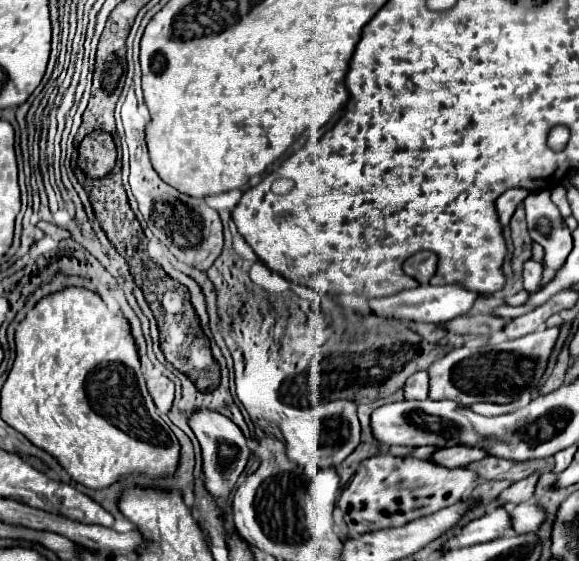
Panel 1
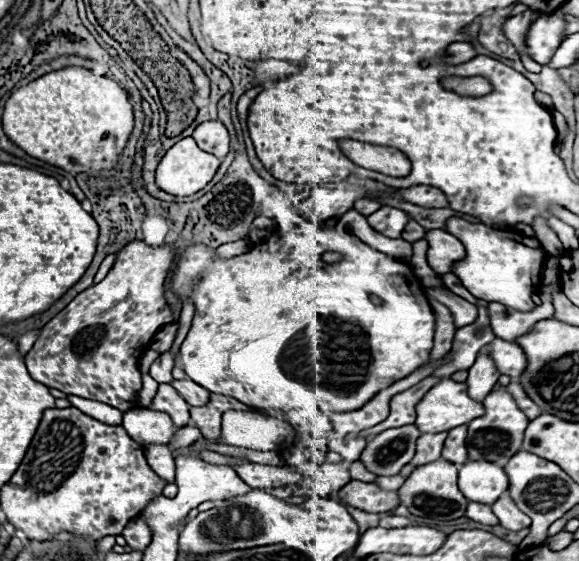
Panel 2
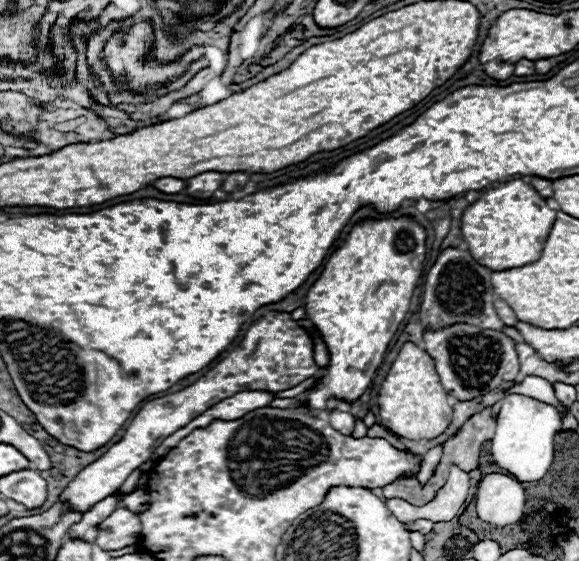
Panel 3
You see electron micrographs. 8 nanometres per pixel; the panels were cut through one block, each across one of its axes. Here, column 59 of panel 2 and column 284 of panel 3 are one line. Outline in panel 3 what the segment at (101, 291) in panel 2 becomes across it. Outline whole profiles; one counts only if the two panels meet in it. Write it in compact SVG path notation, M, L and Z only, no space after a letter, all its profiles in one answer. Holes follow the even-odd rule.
M266 312L248 328L240 346L230 352L228 358L218 362L210 372L206 372L206 376L202 376L196 384L176 394L144 404L142 410L130 422L122 440L110 446L96 462L82 468L76 478L64 488L58 502L66 502L72 512L86 514L96 502L104 500L106 496L112 496L124 484L130 472L152 456L152 452L160 446L164 438L174 434L174 430L186 426L198 414L206 412L212 404L238 392L288 390L316 374L318 366L312 358L312 340L306 330L300 328L286 312Z

